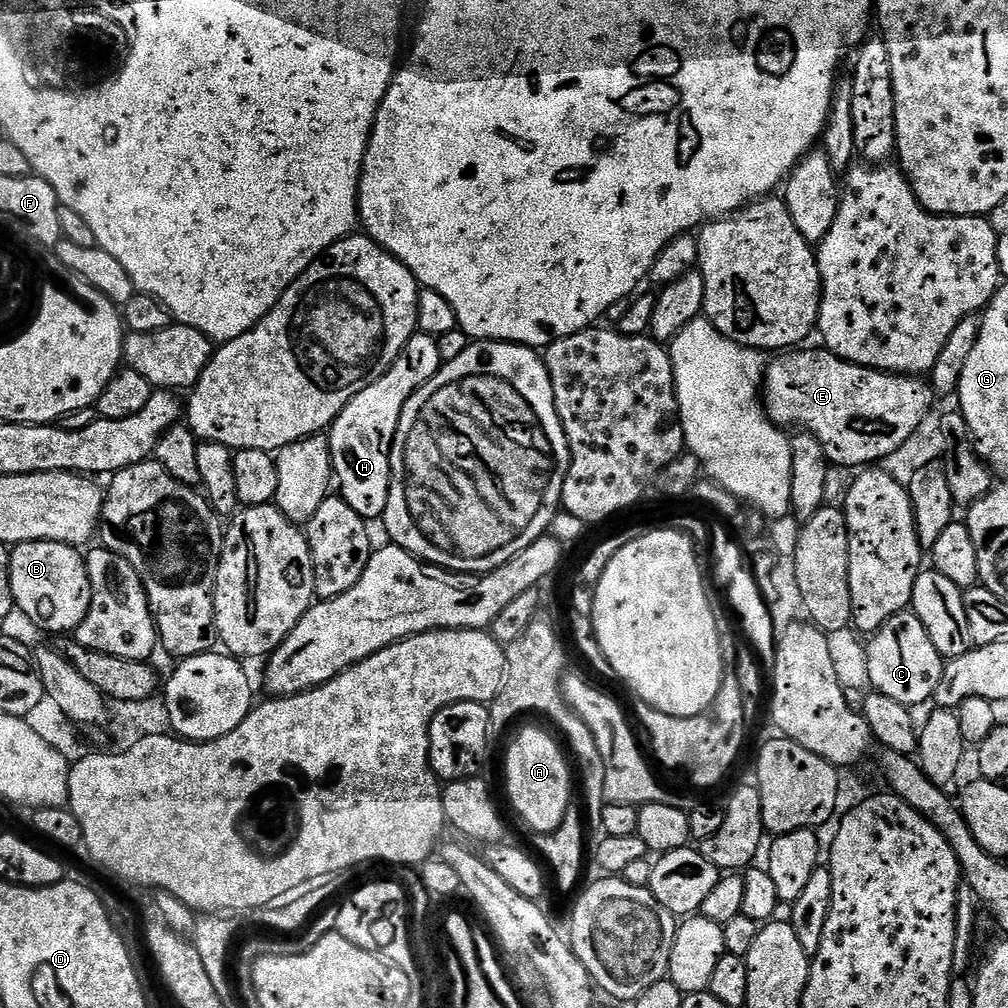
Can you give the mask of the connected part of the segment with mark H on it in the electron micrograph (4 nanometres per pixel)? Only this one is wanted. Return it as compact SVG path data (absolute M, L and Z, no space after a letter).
M417 331L406 342L398 358L366 390L362 390L336 415L327 433L332 451L332 471L335 483L340 484L339 495L365 522L381 519L386 510L388 491L392 481L392 443L402 418L402 410L423 384L430 382L440 368L436 337Z

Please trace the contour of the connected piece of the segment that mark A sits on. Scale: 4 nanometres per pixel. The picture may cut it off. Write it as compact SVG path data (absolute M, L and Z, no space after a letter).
M524 728L516 736L516 741L508 748L508 757L504 760L504 776L508 779L508 796L516 807L516 812L533 828L533 833L547 834L562 822L566 810L573 803L572 776L568 773L568 764L564 761L565 749L555 744L540 728Z

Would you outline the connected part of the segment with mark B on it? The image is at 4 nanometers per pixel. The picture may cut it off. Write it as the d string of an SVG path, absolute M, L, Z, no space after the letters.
M31 540L11 549L12 567L10 579L15 607L20 608L45 633L72 634L84 621L90 610L92 587L88 566L83 555L75 547L53 540Z

